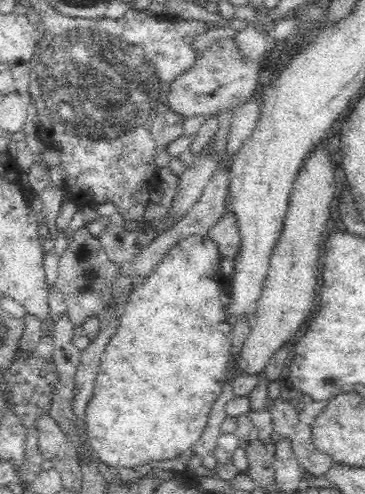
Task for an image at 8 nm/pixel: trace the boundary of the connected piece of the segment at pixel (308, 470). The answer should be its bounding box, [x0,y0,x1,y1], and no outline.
[272,399,332,477]

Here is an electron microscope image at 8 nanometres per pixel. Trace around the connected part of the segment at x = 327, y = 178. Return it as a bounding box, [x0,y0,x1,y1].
[237,147,334,376]

